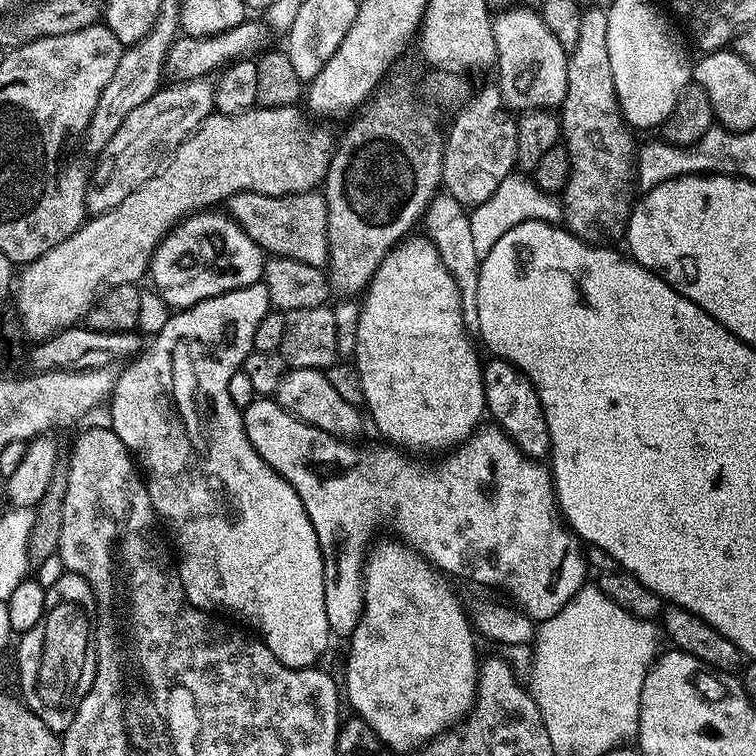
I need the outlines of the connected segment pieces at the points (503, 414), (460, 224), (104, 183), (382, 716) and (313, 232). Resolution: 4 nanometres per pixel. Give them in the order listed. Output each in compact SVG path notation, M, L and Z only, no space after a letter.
M492 358L489 361L489 364L485 363L482 368L484 373L483 401L487 415L496 419L493 420L495 427L503 430L528 459L535 462L543 461L551 453L552 443L550 430L544 421L542 406L534 386L510 361L499 358Z
M438 194L428 203L428 210L422 217L422 226L425 227L427 239L438 250L440 255L440 264L450 270L450 278L454 278L454 286L458 286L458 298L462 306L462 322L464 330L468 334L476 334L480 331L478 322L478 278L480 277L480 259L474 250L474 241L470 231L470 215L466 211L465 205L460 204L454 197L447 194Z
M207 79L181 80L172 82L172 85L161 86L157 92L142 106L130 110L126 114L126 122L106 142L106 146L99 149L96 168L91 169L88 210L89 213L99 214L118 206L122 198L134 194L138 186L150 182L154 174L164 167L167 159L175 148L191 134L207 116L213 115L212 102L213 85Z
M384 540L381 544L373 543L367 553L362 567L364 605L362 606L362 614L358 618L358 626L352 631L352 635L347 641L347 644L349 643L348 669L344 672L344 680L342 676L342 684L346 689L347 703L349 700L352 703L353 710L356 711L353 713L359 719L366 721L374 730L374 734L378 734L378 738L388 748L391 748L393 753L400 754L400 752L410 751L411 748L413 750L419 749L438 735L439 732L444 732L445 729L459 724L467 716L468 711L472 709L473 701L476 700L478 655L476 656L477 637L474 635L473 621L471 619L468 621L468 616L464 613L464 608L460 605L460 600L456 597L455 590L448 585L449 577L411 544L397 540Z
M319 191L295 192L292 196L239 192L226 201L226 212L265 253L296 259L321 269L327 265L328 211Z

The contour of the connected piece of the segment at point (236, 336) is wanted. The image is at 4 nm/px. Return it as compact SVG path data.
M263 282L251 284L248 288L239 288L223 292L217 296L206 298L198 302L193 308L182 308L171 313L169 321L166 322L160 333L151 337L143 354L137 355L128 365L125 372L121 371L116 378L116 385L112 388L110 397L111 430L122 438L122 442L132 453L137 465L142 469L148 485L150 502L157 517L164 520L172 527L172 540L175 555L178 557L178 571L180 581L184 587L184 597L196 608L203 612L213 614L224 614L220 612L236 612L240 620L249 624L247 627L253 633L259 634L269 650L280 659L283 664L291 668L310 668L317 663L316 660L328 648L330 633L326 622L326 594L324 593L324 568L316 568L316 552L318 546L318 534L304 536L304 520L308 515L302 506L302 498L292 491L290 482L282 478L272 467L266 463L250 446L250 440L246 438L244 429L244 417L241 409L230 402L230 378L241 371L245 358L254 350L254 330L258 330L258 322L266 318L270 311L267 296L267 286Z

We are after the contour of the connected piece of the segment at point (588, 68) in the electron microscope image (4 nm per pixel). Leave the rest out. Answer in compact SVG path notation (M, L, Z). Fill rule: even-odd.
M585 7L581 11L581 20L578 42L571 48L568 58L566 98L558 112L562 143L567 148L572 163L570 178L562 193L562 203L568 231L589 242L608 242L611 236L616 236L619 232L621 235L626 228L626 220L622 215L625 211L624 196L620 191L623 190L624 179L630 176L630 169L634 164L633 133L620 114L620 103L614 90L614 74L610 74L610 50L606 50L606 11L603 7Z

